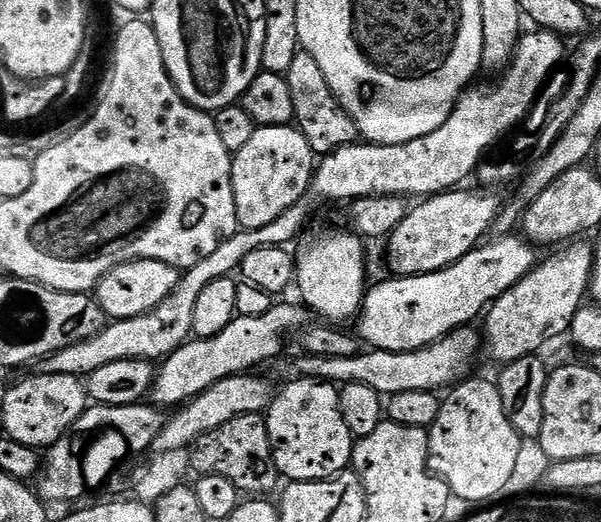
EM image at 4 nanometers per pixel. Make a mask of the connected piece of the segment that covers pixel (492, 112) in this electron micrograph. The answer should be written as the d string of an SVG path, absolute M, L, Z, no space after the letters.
M537 29L533 33L526 32L517 43L517 52L514 53L512 61L509 62L503 75L494 85L489 85L485 93L473 93L466 91L462 93L457 105L453 109L451 116L431 135L423 135L419 139L411 139L407 143L398 145L374 145L372 143L354 143L347 147L339 147L333 153L324 154L316 166L313 181L309 184L309 189L275 223L267 223L267 227L258 229L241 229L232 233L228 239L222 243L203 263L195 263L178 280L175 291L159 305L157 309L145 313L142 317L132 317L122 321L113 321L106 324L94 337L83 339L71 347L63 347L57 353L52 353L44 358L43 369L47 373L62 373L72 377L84 378L90 373L99 371L99 367L107 367L107 363L116 361L148 361L156 362L164 359L169 354L174 353L180 345L190 340L193 331L193 316L195 315L195 299L199 299L199 291L207 287L207 283L215 283L215 279L228 277L236 274L240 270L243 259L251 255L251 251L259 251L259 247L289 247L292 241L305 229L305 224L309 221L309 216L316 211L320 205L325 205L328 201L342 201L348 203L358 201L364 197L386 197L395 195L406 199L424 199L439 193L447 193L456 190L464 183L468 177L472 178L481 165L484 153L496 143L500 137L505 137L529 112L533 109L533 104L537 101L537 96L541 93L541 88L545 85L545 80L549 77L549 72L561 61L561 56L566 56L566 42L558 34L547 29Z

